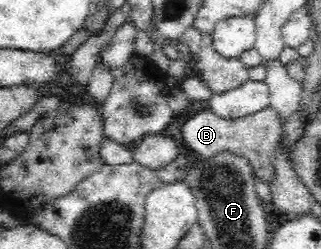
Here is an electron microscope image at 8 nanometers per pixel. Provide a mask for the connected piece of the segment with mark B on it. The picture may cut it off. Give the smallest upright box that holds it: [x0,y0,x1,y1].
[182,106,281,182]

